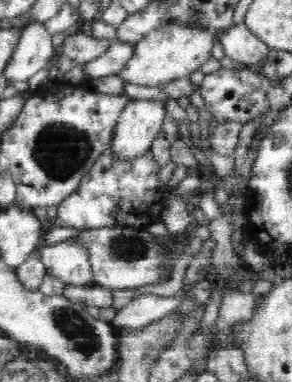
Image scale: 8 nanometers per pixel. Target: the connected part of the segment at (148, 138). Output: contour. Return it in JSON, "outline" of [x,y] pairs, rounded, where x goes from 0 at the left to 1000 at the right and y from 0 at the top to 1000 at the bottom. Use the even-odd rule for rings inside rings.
{"outline":[[[527,259],[445,262],[418,291],[404,325],[390,332],[387,361],[373,382],[380,416],[397,429],[421,429],[421,437],[452,437],[473,416],[493,416],[521,398],[521,377],[555,343],[555,325],[565,325],[565,277],[548,264]]]}

